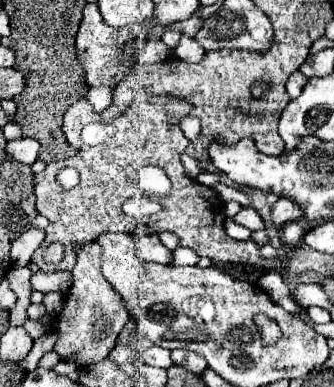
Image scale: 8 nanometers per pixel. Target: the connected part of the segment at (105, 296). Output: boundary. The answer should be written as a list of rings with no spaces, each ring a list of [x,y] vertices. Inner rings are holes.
[[[97,242],[83,246],[73,268],[73,286],[69,288],[63,312],[59,314],[59,340],[55,344],[55,352],[61,358],[75,358],[79,366],[99,362],[107,358],[109,352],[115,348],[115,340],[129,316],[131,314],[125,306],[125,300],[109,286],[109,282],[101,274],[101,246]]]

